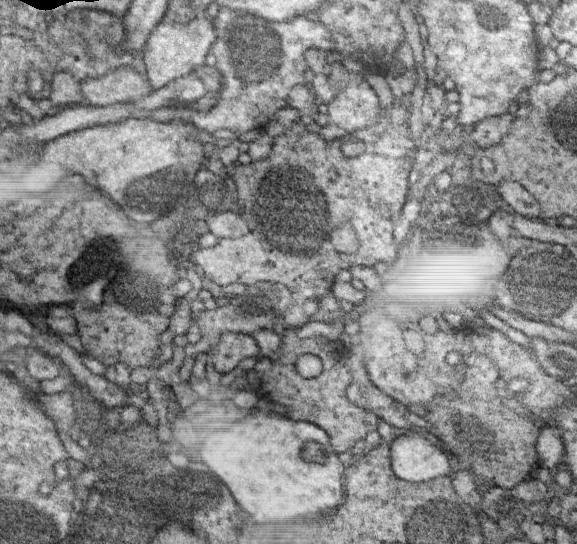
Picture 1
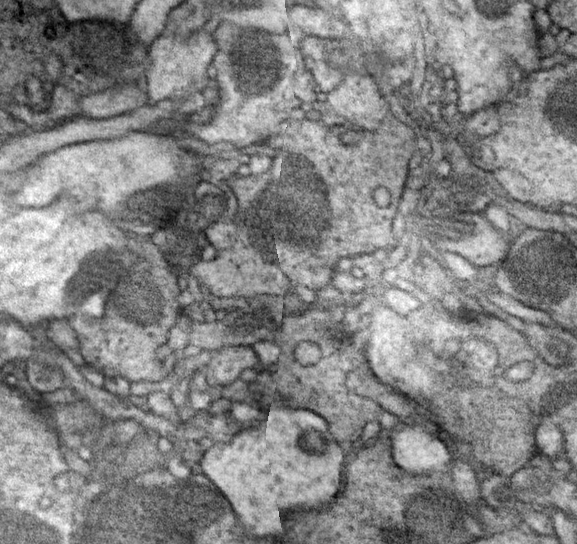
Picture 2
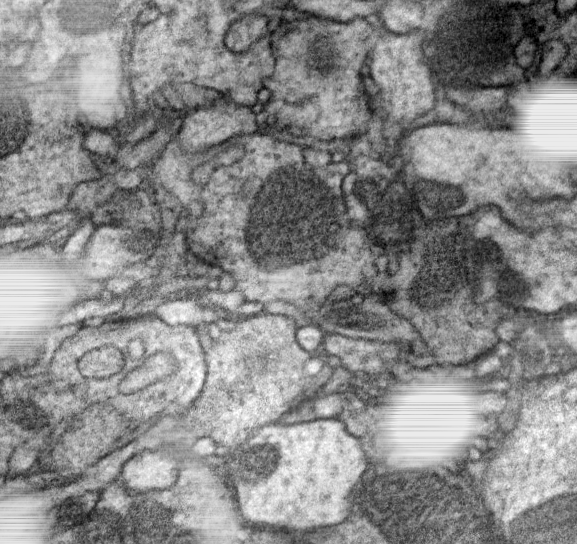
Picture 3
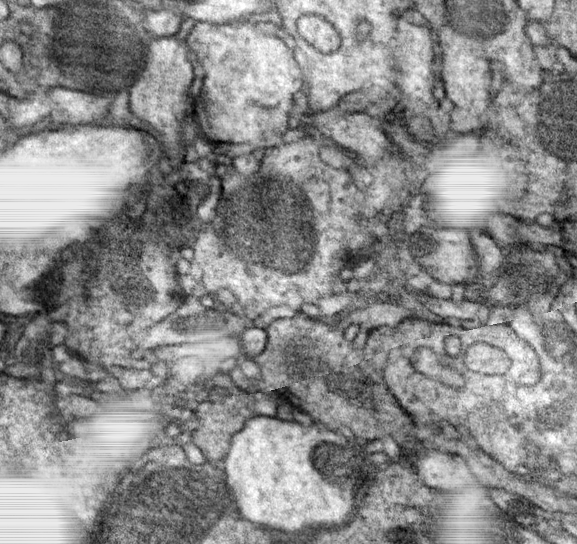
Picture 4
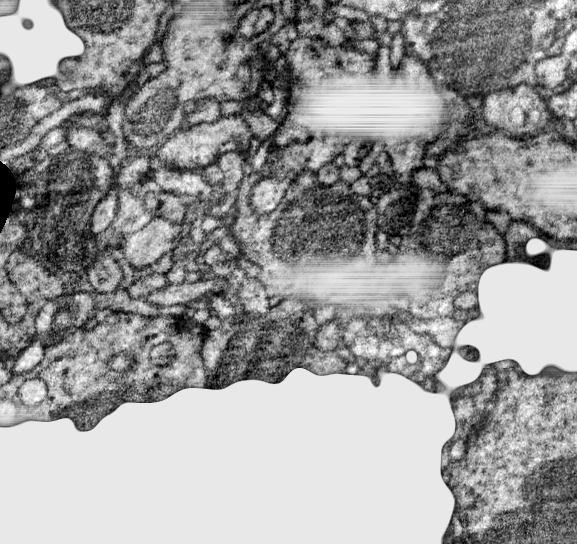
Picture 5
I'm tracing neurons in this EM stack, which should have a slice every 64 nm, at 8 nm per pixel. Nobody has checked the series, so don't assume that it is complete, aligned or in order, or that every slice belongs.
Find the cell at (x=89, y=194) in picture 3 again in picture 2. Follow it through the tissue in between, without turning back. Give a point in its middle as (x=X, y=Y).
(x=515, y=185)

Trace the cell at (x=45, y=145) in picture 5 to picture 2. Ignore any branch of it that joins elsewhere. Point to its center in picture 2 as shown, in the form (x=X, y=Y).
(x=493, y=32)

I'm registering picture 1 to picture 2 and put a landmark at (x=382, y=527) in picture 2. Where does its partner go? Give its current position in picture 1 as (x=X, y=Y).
(x=383, y=539)

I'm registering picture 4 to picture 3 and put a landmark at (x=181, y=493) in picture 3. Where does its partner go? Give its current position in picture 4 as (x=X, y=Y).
(x=408, y=490)

